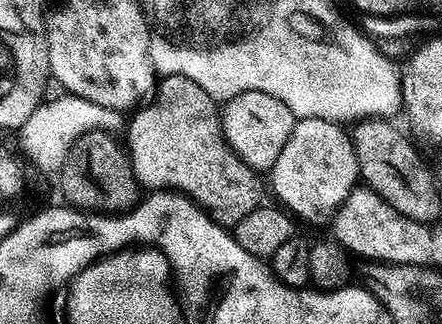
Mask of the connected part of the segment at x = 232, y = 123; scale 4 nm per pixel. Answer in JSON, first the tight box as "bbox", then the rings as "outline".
{"bbox":[221,92,296,172],"outline":[[[248,92],[231,98],[221,107],[222,131],[234,151],[243,158],[252,169],[268,172],[276,164],[276,156],[288,144],[288,136],[296,121],[294,114],[276,96],[264,92]]]}

